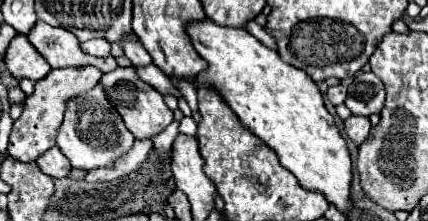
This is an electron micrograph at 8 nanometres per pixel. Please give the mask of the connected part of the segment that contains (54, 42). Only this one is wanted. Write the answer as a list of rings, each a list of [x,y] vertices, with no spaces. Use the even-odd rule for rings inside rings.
[[[38,21],[32,31],[28,33],[30,43],[34,43],[34,47],[38,49],[38,53],[48,61],[48,65],[52,69],[60,69],[60,67],[84,67],[84,65],[96,65],[96,69],[100,69],[102,73],[114,71],[116,59],[114,57],[90,57],[88,53],[84,53],[80,49],[80,43],[76,39],[76,35],[72,35],[70,31],[62,29],[62,27],[52,27],[44,21]]]

